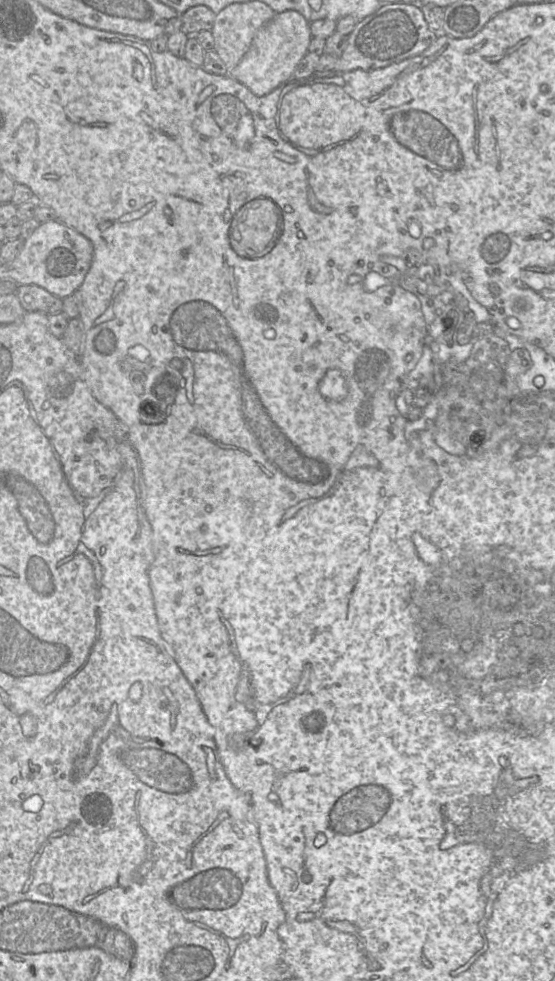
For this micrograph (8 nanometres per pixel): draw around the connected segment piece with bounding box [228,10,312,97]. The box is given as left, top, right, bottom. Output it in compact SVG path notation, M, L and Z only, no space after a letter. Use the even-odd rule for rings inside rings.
M295 10L278 13L257 31L249 50L228 75L248 87L254 95L265 96L293 78L297 65L308 53L311 40L310 22L302 14Z

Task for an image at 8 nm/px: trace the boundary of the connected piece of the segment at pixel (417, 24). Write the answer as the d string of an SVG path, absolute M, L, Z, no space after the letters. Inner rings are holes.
M418 3L383 4L375 13L358 22L348 36L348 45L335 66L336 72L347 72L356 69L374 70L416 56L425 51L440 33L431 31L424 18L421 5Z

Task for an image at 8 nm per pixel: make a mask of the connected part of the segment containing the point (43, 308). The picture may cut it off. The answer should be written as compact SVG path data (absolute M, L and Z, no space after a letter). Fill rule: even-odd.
M18 285L14 293L26 312L41 312L53 315L62 311L63 300L35 285Z

